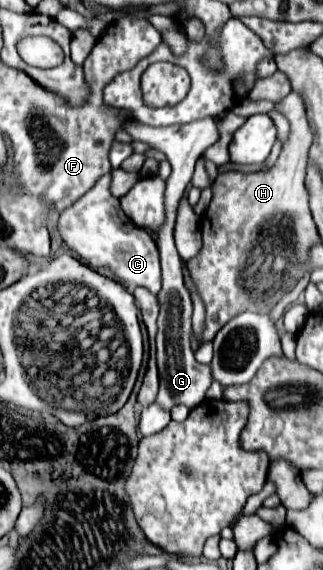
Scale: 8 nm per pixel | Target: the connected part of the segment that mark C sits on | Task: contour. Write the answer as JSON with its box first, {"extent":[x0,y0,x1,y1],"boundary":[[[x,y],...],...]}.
{"extent":[59,176,161,294],"boundary":[[[111,176],[99,178],[87,194],[71,204],[59,216],[59,234],[63,244],[73,250],[89,268],[101,272],[123,286],[143,286],[153,294],[161,290],[161,268],[155,240],[141,228],[137,228],[121,210],[119,200],[109,192]]]}

